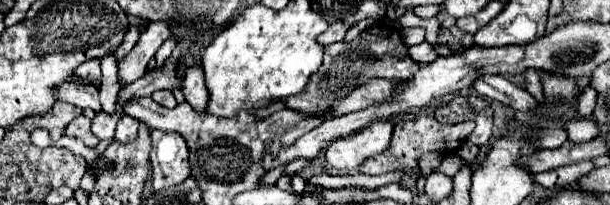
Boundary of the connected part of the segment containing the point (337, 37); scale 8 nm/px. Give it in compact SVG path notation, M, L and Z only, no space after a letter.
M335 23L335 25L329 25L329 29L319 37L319 43L323 45L323 47L327 47L327 45L331 45L331 43L335 43L335 41L341 41L343 37L345 37L345 33L347 33L347 25L339 25L339 23Z

